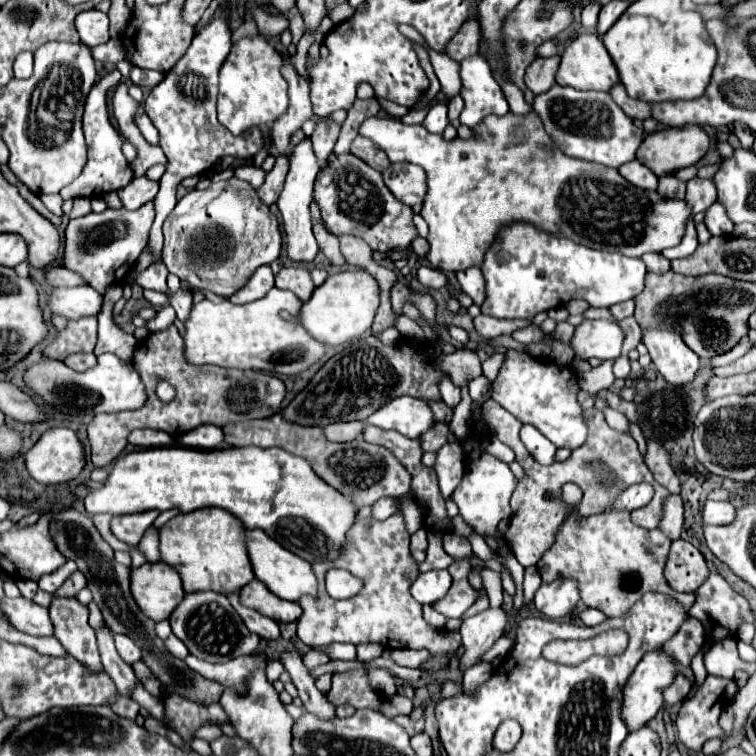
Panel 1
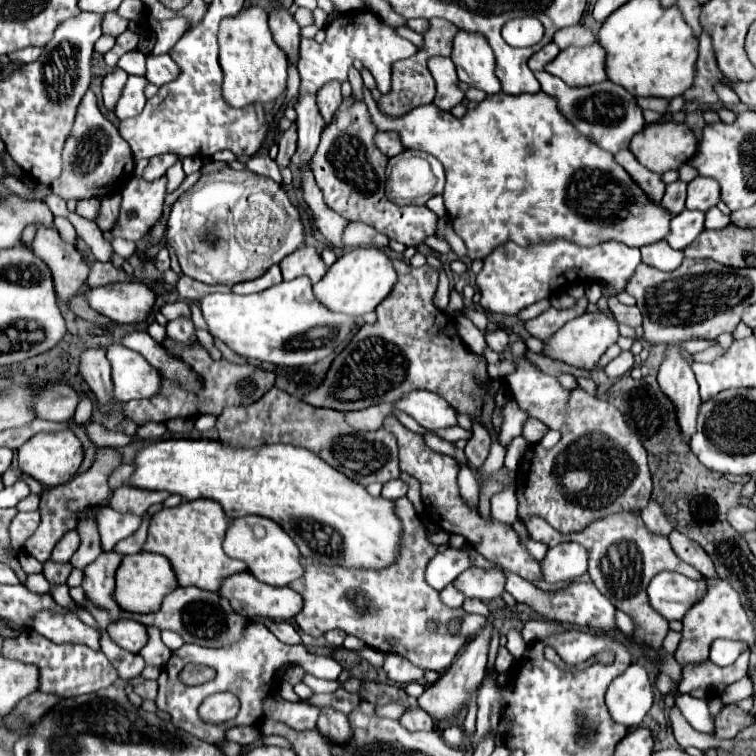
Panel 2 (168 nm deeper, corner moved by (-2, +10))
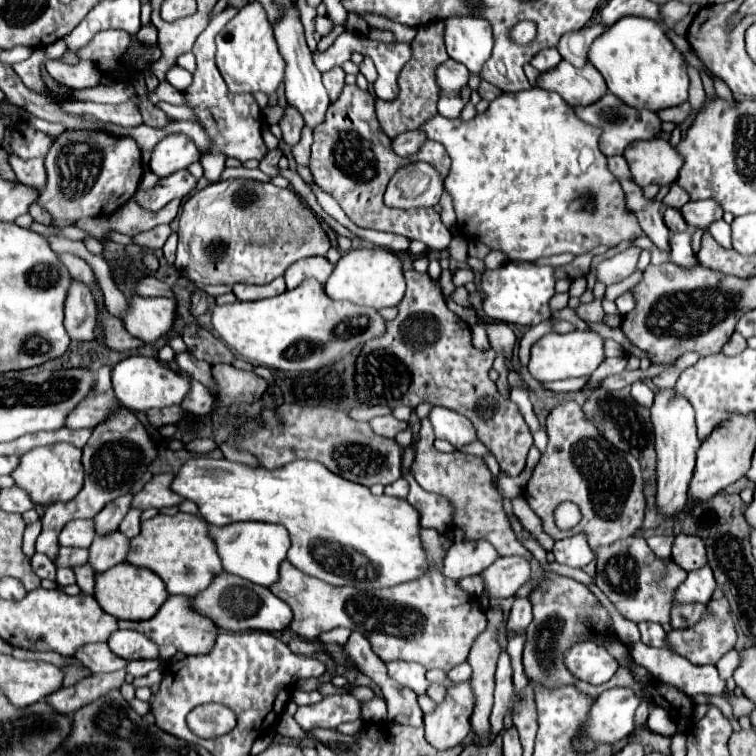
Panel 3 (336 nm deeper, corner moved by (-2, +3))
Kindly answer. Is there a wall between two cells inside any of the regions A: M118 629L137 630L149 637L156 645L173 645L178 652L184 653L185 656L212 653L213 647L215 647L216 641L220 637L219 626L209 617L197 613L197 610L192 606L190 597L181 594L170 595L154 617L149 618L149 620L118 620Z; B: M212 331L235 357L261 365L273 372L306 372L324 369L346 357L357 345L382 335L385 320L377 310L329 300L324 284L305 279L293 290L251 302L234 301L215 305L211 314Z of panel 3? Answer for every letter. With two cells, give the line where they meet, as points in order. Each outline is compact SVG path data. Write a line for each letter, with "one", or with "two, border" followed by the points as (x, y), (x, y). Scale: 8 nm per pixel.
A: one
B: one

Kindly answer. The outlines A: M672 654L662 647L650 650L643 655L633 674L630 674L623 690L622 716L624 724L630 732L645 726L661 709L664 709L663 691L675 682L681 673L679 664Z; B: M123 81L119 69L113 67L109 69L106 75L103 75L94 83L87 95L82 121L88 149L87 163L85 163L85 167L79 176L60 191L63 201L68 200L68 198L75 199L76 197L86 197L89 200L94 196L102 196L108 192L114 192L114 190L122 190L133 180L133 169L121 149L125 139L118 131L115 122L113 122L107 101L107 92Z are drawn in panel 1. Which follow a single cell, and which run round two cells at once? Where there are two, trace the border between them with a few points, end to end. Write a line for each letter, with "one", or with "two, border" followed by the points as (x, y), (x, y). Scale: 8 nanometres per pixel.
A: one
B: one

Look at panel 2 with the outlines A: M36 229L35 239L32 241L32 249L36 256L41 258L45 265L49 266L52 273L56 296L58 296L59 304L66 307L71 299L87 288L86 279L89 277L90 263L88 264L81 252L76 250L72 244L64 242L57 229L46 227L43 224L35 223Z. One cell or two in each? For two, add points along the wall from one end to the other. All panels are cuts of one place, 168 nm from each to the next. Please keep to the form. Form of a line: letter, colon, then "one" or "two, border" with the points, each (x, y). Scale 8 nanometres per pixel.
A: one

